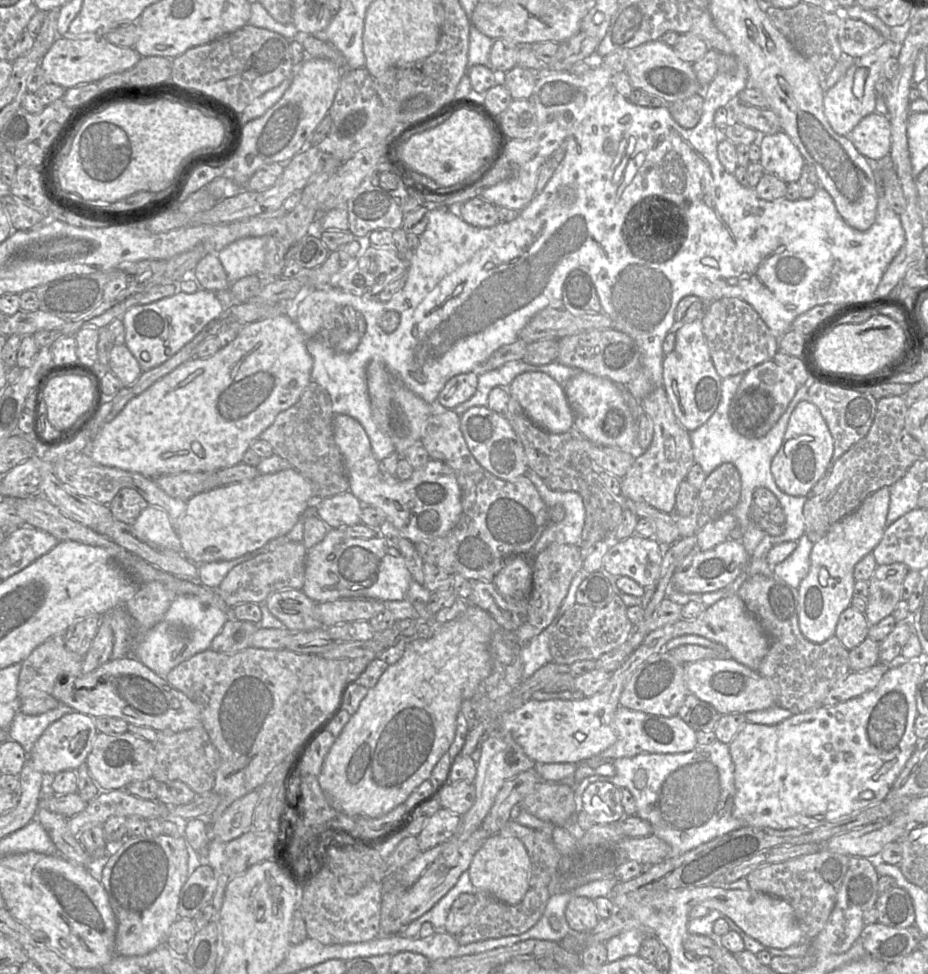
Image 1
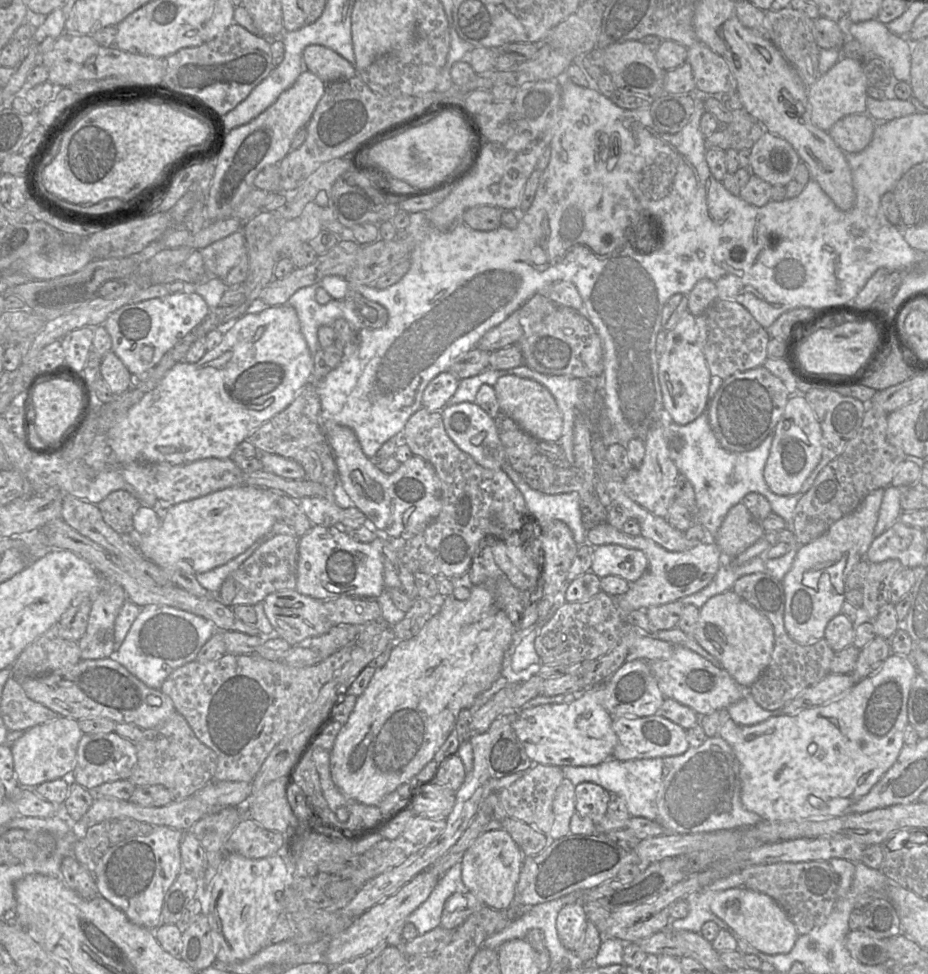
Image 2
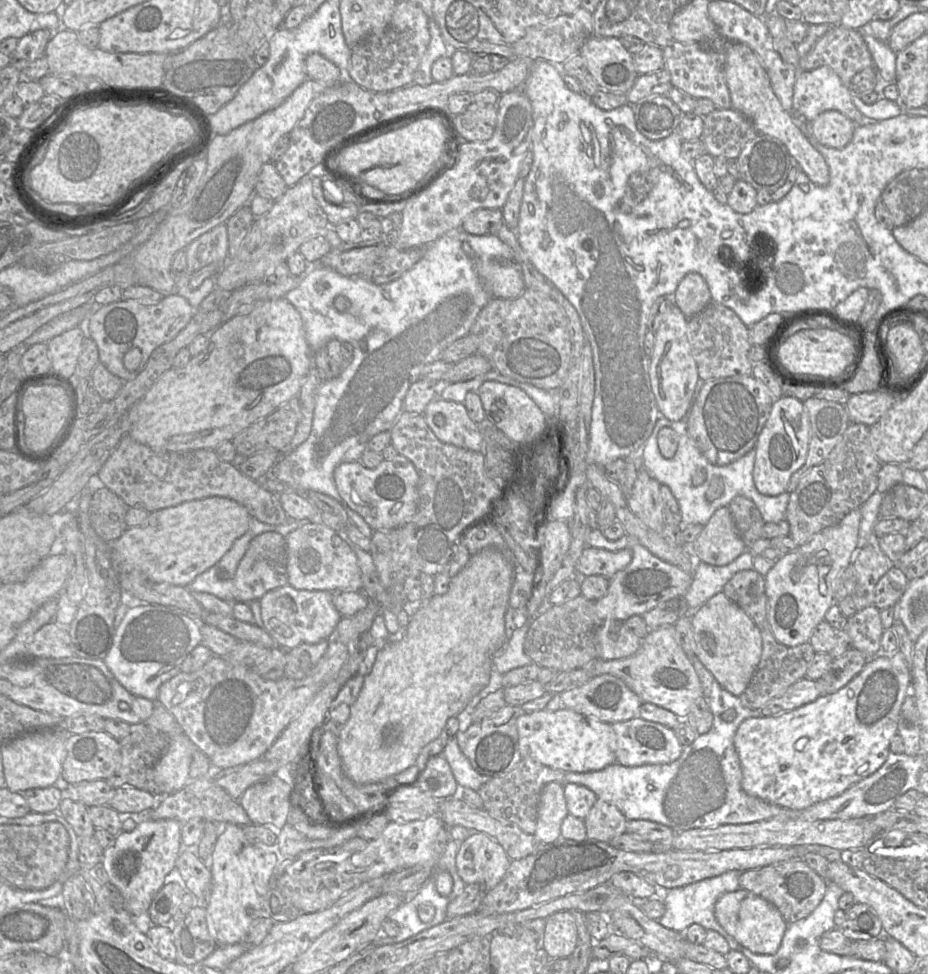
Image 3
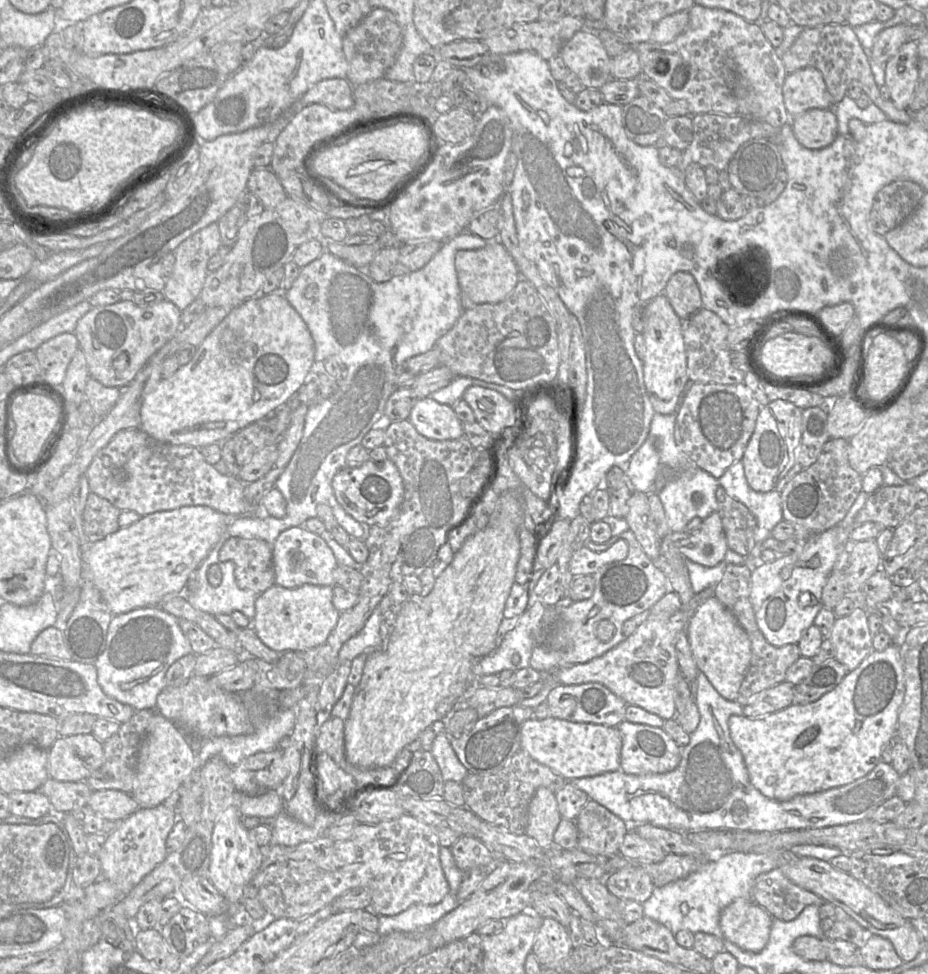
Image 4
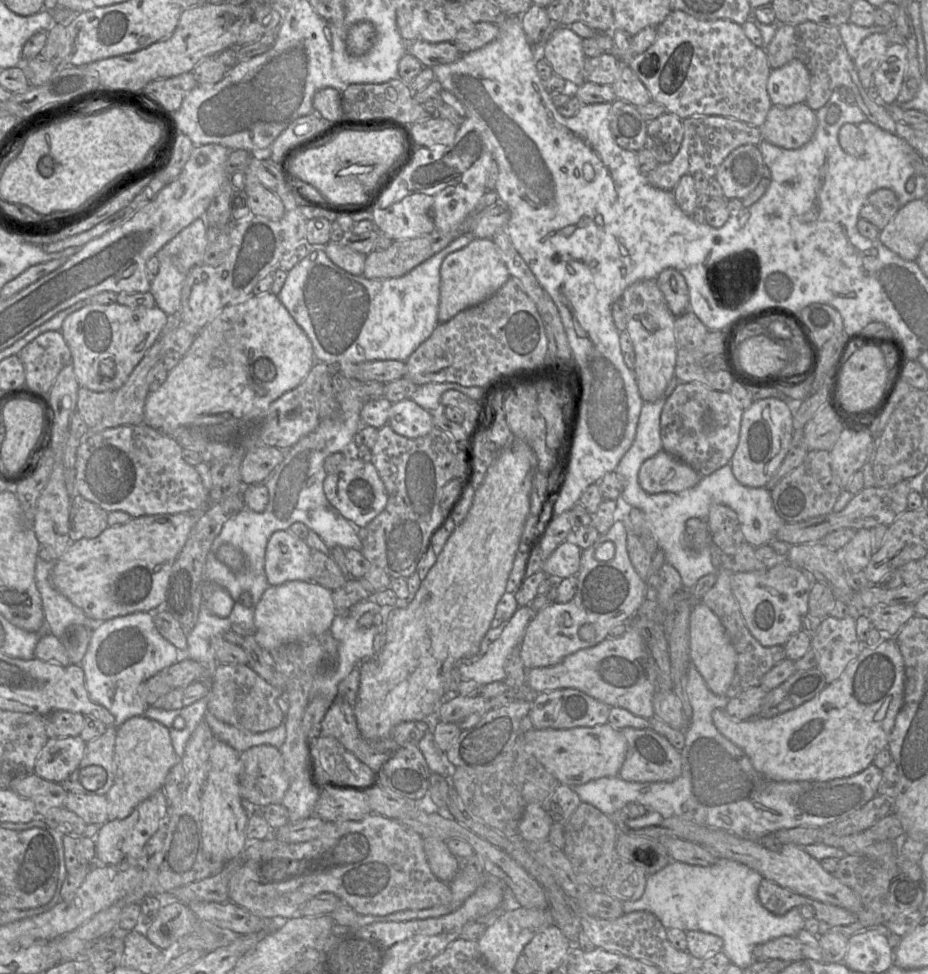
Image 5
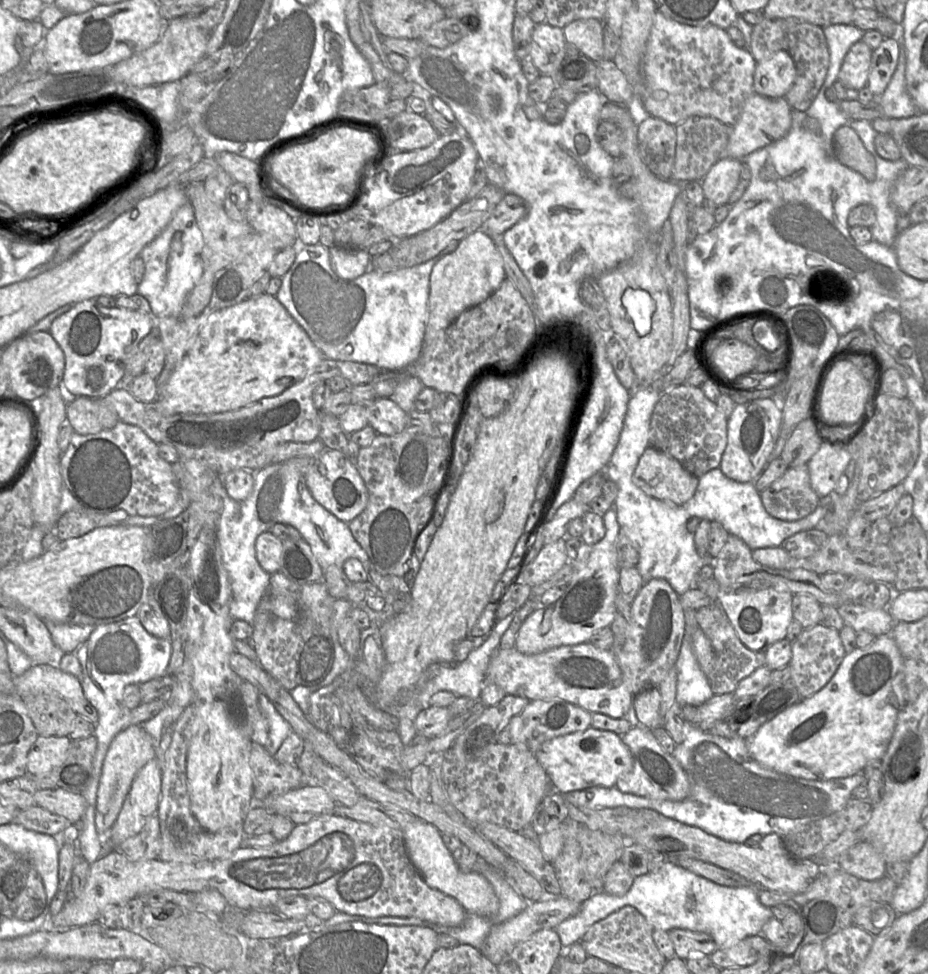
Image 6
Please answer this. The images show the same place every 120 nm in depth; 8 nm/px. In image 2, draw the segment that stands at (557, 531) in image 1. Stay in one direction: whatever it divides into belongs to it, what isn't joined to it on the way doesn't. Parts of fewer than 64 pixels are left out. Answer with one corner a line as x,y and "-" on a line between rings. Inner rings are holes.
505,463
502,470
522,493
528,513
532,514
537,522
560,520
569,527
577,545
585,542
586,530
582,524
580,498
577,492
547,495
532,489
509,464

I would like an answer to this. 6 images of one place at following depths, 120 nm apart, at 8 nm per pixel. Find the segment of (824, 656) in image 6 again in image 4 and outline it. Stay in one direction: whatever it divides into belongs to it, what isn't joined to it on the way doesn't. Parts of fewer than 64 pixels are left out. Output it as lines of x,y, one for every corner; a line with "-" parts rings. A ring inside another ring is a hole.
855,608
852,613
836,618
828,639
835,650
835,659
845,665
849,672
873,651
872,639
868,627
868,614

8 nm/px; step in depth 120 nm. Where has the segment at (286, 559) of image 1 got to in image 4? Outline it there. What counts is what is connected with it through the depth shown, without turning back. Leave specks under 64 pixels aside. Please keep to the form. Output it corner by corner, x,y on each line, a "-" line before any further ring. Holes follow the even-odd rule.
229,538
219,551
219,560
234,563
240,589
259,595
275,584
272,547
263,540

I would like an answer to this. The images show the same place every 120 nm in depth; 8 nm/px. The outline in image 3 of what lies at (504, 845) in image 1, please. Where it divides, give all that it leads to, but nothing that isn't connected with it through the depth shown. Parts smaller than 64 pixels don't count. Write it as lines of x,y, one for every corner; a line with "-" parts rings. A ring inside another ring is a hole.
485,833
473,834
464,840
456,855
456,867
465,884
480,883
485,886
486,893
493,889
504,877
511,859
502,846

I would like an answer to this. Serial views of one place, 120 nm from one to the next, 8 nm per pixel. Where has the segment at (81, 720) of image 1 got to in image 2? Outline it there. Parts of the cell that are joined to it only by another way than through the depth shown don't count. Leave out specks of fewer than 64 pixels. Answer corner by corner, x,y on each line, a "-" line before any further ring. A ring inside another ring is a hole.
59,717
26,730
10,747
13,755
15,783
22,788
34,789
49,781
69,778
76,766
78,743
83,736
78,721

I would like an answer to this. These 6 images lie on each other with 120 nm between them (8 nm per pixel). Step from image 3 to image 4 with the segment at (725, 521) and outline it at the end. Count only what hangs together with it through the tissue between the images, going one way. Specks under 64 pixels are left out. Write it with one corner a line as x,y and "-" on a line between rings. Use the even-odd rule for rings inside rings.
712,512
702,521
701,528
694,535
671,532
666,536
685,558
704,566
713,567
725,559
729,549
721,517

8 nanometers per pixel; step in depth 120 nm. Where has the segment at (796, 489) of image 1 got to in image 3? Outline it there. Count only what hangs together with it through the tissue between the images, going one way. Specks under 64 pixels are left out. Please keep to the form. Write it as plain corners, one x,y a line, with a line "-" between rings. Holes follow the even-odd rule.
790,396
775,399
754,448
753,479
761,494
777,496
787,490
792,474
806,461
809,440
810,420
803,402

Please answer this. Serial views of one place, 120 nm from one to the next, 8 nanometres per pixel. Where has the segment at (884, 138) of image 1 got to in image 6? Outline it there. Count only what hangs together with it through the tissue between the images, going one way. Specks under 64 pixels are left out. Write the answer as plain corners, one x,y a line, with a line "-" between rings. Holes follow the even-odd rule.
752,93
745,101
739,117
732,124
732,130
721,158
743,160
751,152
765,147
781,138
792,124
792,108
785,98
769,98

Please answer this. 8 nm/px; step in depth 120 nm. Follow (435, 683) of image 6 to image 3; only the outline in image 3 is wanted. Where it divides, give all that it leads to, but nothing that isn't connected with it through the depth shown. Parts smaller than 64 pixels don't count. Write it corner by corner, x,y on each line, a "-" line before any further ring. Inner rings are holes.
545,593
537,611
527,618
523,626
517,628
513,632
505,652
501,656
493,656
492,665
497,671
501,674
505,674
514,668
527,666
533,663
532,659
525,653
524,641
532,622
549,610
551,606
552,604
549,602
549,596
546,596

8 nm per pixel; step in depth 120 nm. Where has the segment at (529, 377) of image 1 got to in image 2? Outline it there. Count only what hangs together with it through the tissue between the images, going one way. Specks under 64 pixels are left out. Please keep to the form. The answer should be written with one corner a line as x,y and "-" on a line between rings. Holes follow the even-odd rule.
507,375
500,377
493,388
500,412
511,418
523,431
538,440
559,441
563,430
562,414
546,387
532,379

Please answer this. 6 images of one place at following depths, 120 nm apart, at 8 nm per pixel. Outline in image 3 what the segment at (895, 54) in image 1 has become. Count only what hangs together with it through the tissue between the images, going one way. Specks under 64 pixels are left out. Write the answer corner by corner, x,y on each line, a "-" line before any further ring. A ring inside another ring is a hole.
821,66
809,71
798,72
793,89
792,110
807,122
813,121
819,114
827,110
841,112
857,126
878,122
863,115
854,105
852,98
853,94
849,87
842,83
835,71
828,66

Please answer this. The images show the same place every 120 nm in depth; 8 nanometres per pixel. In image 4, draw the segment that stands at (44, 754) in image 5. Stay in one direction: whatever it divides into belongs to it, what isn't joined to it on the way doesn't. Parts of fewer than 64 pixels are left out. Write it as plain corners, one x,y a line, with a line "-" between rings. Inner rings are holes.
91,733
60,736
48,749
47,770
54,780
85,781
103,759
102,742

